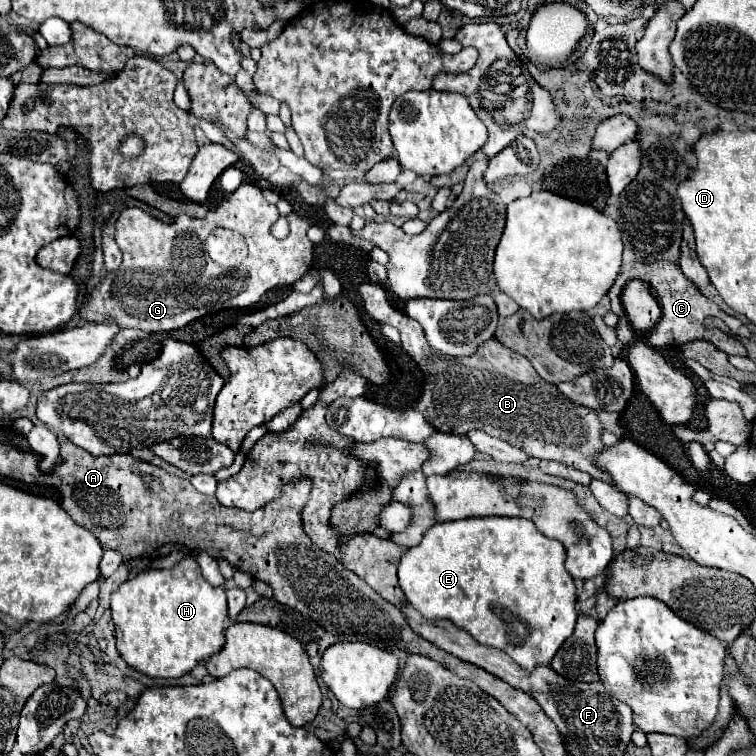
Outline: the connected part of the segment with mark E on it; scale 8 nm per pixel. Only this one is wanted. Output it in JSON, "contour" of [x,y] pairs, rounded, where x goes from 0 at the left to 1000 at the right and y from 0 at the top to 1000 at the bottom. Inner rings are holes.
{"contour":[[[620,684],[578,692],[562,702],[560,716],[544,724],[528,745],[528,774],[538,798],[562,819],[591,819],[623,837],[636,853],[668,861],[692,885],[726,880],[742,851],[758,840],[763,782],[747,753],[747,724],[721,710],[700,687],[687,684]]]}

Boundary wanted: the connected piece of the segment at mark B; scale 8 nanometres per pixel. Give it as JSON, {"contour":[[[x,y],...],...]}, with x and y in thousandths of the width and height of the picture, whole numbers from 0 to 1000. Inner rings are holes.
{"contour":[[[480,374],[475,388],[480,393],[483,411],[496,425],[515,427],[530,440],[533,462],[560,491],[560,522],[546,538],[557,544],[578,570],[615,575],[631,565],[644,575],[689,591],[702,604],[737,610],[750,618],[776,623],[784,634],[811,639],[803,626],[784,615],[784,602],[798,591],[790,544],[758,536],[758,530],[742,522],[734,509],[721,507],[692,470],[671,462],[657,448],[639,454],[631,467],[620,472],[583,470],[565,456],[560,435],[552,425],[517,406],[507,377]]]}

